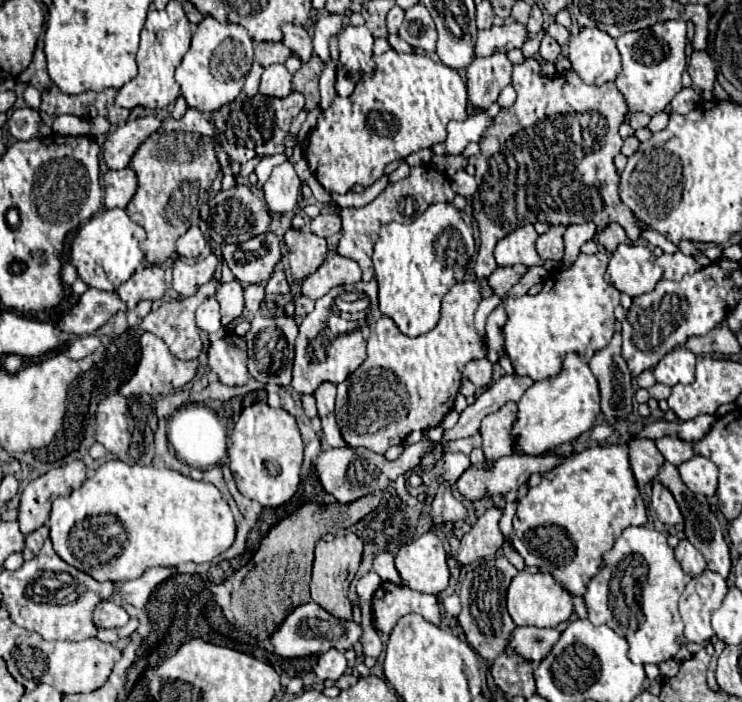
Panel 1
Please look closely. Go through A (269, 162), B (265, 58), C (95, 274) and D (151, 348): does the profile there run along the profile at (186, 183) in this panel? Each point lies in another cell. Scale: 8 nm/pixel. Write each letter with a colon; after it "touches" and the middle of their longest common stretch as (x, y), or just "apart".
A: apart
B: apart
C: touches (143, 229)
D: apart

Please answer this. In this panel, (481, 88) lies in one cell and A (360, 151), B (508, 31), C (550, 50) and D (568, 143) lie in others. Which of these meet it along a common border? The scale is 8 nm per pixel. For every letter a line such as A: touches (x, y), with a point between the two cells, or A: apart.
A: touches (465, 87)
B: touches (491, 54)
C: apart
D: touches (511, 74)

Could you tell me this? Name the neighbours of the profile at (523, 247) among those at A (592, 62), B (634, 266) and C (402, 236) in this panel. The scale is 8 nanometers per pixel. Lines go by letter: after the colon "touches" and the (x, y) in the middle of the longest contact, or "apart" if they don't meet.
A: apart
B: apart
C: apart

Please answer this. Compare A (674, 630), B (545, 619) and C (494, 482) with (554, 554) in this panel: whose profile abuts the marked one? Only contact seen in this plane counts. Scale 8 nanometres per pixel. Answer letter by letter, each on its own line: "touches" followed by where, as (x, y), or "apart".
A: touches (608, 551)
B: touches (553, 577)
C: touches (554, 465)

